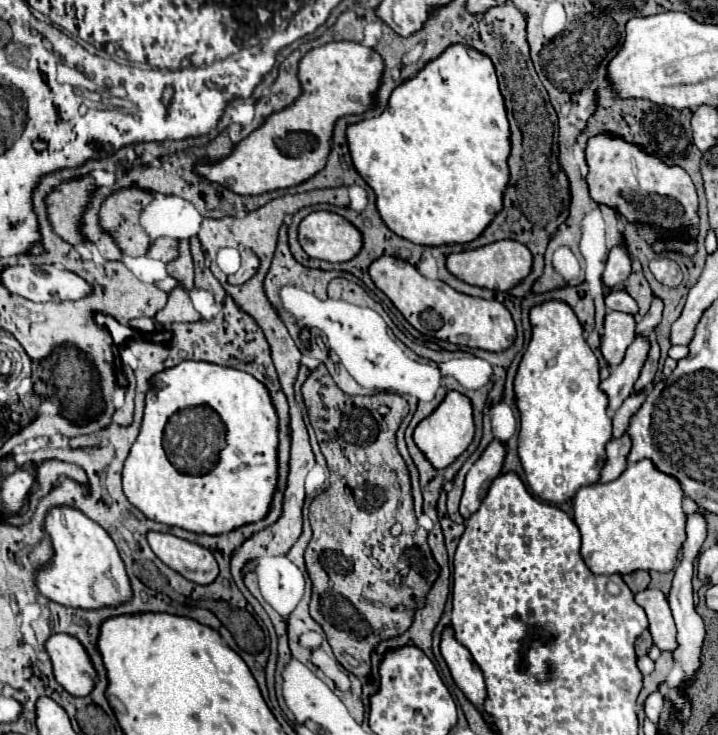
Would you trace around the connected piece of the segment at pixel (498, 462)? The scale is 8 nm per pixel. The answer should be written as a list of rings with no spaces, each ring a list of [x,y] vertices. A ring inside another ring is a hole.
[[[493,440],[487,446],[487,450],[481,454],[481,458],[467,472],[465,490],[463,490],[461,506],[459,506],[459,512],[461,512],[461,516],[465,520],[471,514],[475,514],[475,510],[479,510],[489,484],[501,472],[503,458],[505,458],[505,446],[501,442],[497,442],[497,440]]]

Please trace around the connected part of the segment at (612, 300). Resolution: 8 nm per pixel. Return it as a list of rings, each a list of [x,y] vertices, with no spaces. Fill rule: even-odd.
[[[611,290],[605,296],[605,304],[611,310],[621,310],[621,312],[629,312],[629,314],[637,314],[637,304],[635,300],[625,292],[625,290]]]

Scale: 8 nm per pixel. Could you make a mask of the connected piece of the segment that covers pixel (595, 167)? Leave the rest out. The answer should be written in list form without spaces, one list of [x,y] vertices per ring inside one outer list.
[[[601,132],[593,138],[587,140],[585,146],[585,162],[587,162],[587,176],[585,182],[589,184],[589,196],[593,202],[601,206],[609,206],[615,212],[619,212],[627,222],[631,224],[649,224],[643,222],[641,212],[625,200],[623,194],[663,194],[671,196],[681,202],[683,212],[685,212],[685,230],[687,230],[687,240],[679,240],[675,234],[671,236],[661,236],[653,242],[651,250],[657,254],[663,252],[675,252],[681,256],[693,256],[697,252],[697,232],[699,232],[699,216],[697,216],[697,192],[691,182],[691,176],[679,168],[679,166],[667,166],[661,158],[655,158],[655,154],[647,154],[643,146],[635,146],[633,142],[623,142],[623,136],[615,136],[611,132]]]

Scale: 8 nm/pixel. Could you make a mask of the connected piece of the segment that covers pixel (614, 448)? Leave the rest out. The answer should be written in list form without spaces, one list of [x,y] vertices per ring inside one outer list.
[[[623,434],[623,438],[613,438],[611,442],[607,442],[607,460],[599,476],[601,484],[615,480],[625,470],[629,450],[631,450],[631,440],[627,434]]]

